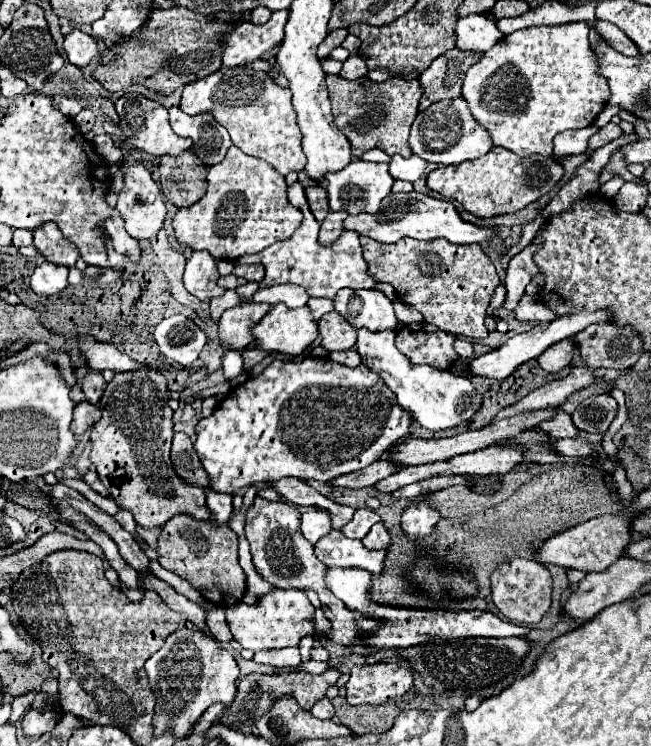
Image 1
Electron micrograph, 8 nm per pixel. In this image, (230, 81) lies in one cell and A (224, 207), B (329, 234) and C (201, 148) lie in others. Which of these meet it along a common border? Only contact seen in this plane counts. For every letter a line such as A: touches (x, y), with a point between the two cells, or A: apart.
A: touches (259, 158)
B: apart
C: touches (213, 118)

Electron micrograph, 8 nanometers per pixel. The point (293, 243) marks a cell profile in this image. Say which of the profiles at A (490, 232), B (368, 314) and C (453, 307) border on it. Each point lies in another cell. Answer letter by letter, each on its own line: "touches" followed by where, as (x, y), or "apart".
A: touches (353, 230)
B: touches (351, 287)
C: touches (366, 259)

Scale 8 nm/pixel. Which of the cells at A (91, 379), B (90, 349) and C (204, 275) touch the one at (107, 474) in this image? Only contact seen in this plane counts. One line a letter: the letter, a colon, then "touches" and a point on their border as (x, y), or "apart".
A: touches (102, 394)
B: touches (129, 370)
C: apart

